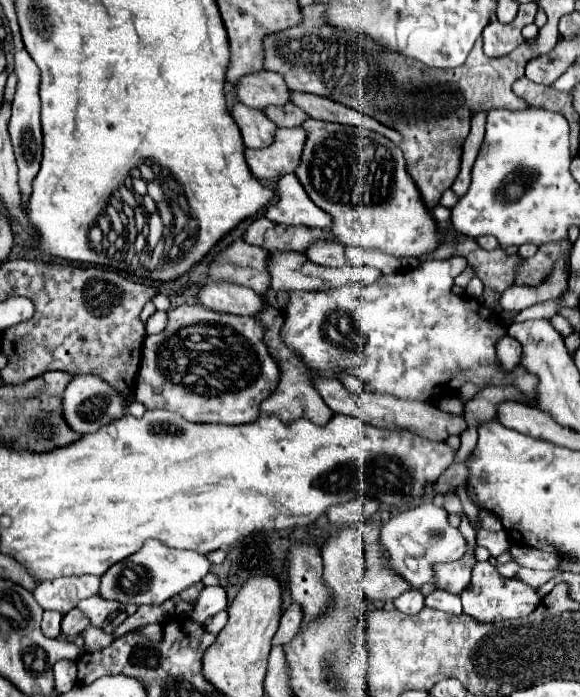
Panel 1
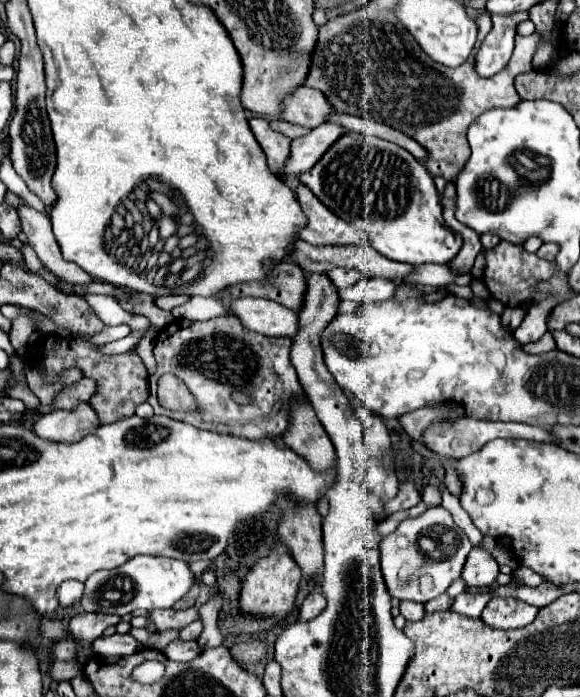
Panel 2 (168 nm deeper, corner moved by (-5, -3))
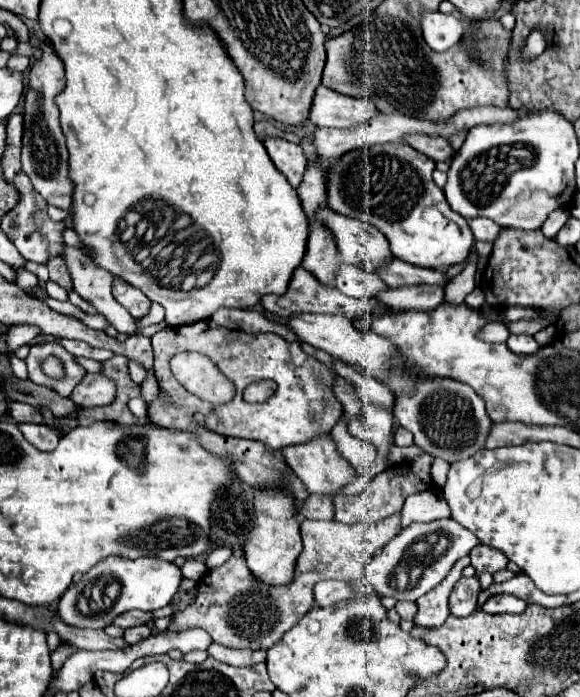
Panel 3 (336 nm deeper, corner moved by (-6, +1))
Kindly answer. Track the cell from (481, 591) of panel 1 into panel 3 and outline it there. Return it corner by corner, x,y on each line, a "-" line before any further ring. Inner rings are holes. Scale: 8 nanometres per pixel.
495,594
495,596
487,598
487,602
481,608
487,614
503,614
503,612
521,614
525,610
525,606
527,606
527,602
519,600
517,596
511,596
511,594

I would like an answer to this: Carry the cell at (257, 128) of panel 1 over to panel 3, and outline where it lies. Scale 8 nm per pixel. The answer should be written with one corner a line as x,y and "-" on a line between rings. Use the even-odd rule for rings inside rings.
267,138
265,148
267,148
267,154
271,156
275,168
281,174
285,174
285,178
291,182
293,188
299,188
305,166
307,166
307,158
305,158
301,146
281,140
281,138

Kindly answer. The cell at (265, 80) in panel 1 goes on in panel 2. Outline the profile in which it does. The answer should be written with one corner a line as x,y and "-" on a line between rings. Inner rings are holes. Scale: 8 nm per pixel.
298,86
292,94
284,96
280,116
286,122
308,126
308,128
316,128
332,112
334,110
328,104
328,100
322,96
322,92
318,92
314,88

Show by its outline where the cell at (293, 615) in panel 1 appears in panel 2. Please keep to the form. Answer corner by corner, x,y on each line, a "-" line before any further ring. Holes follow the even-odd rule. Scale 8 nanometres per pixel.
320,590
310,592
310,594
306,596
306,600
302,602
302,606
300,606
298,620
300,620
300,622
308,622
308,620
312,620
314,616
318,616
318,614
322,612
324,606
326,606
326,598
322,596
322,592
320,592

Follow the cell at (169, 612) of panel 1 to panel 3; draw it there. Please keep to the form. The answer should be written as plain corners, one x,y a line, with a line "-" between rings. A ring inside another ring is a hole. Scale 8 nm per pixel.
389,516
377,524
355,524
347,526
341,522
303,520
300,532
305,547
297,558
295,576
287,586
259,584
243,560
243,550
235,548
233,556
203,574
197,582
197,600
183,612
175,614
171,632
183,632
187,628
203,628
211,634
213,642
227,648
247,650
269,650
281,640
281,636
293,628
313,608
313,586
323,578
337,578
343,582
355,580
363,574
369,556
375,556
393,536
401,530
401,516

